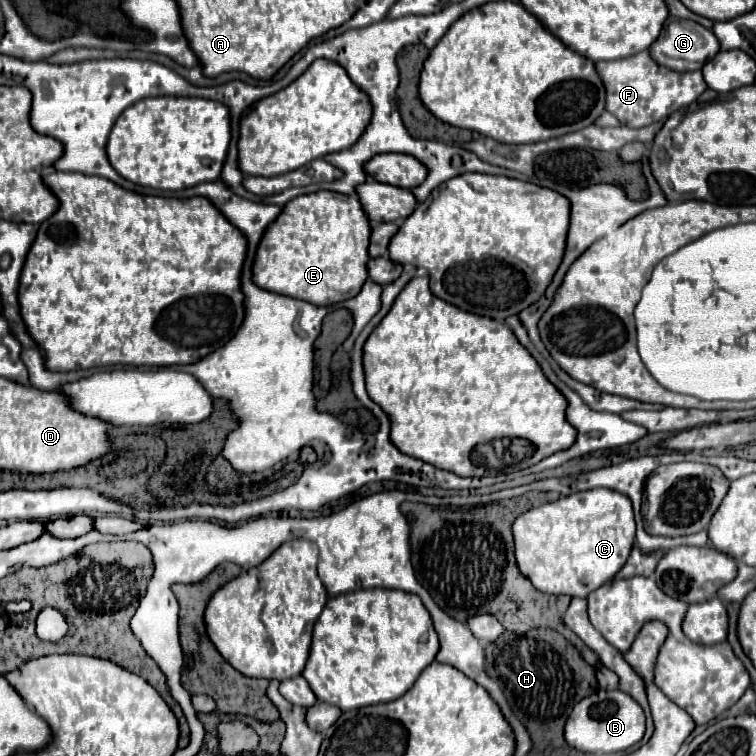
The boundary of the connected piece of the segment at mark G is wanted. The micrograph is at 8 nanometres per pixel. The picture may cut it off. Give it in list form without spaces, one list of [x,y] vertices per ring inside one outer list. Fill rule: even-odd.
[[[677,19],[669,21],[663,27],[659,39],[651,45],[649,53],[661,67],[667,67],[671,71],[697,71],[703,67],[703,63],[711,61],[719,53],[719,41],[703,25],[689,19]]]

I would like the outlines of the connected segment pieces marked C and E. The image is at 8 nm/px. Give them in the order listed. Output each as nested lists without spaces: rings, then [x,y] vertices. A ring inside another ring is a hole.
[[[591,489],[529,509],[513,523],[519,571],[541,591],[585,599],[627,561],[635,541],[633,507],[627,495]]]
[[[317,191],[291,199],[279,217],[267,225],[253,261],[253,283],[265,291],[283,293],[315,305],[331,305],[355,297],[367,281],[367,247],[369,247],[369,219],[355,195],[347,197],[331,191]]]

